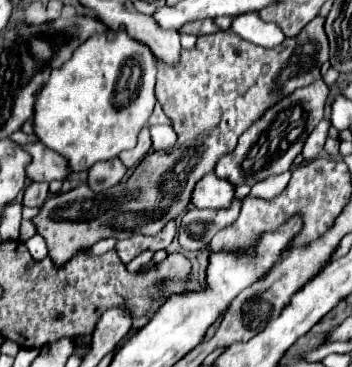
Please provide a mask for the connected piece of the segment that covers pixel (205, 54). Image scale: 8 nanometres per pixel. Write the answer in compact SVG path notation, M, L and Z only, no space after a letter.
M318 16L314 22L306 24L306 30L294 38L286 38L280 46L266 50L262 46L254 46L250 42L244 42L244 38L238 38L232 30L206 34L198 38L198 44L194 50L182 50L180 64L170 68L166 64L158 66L158 82L156 82L156 98L162 104L162 110L168 118L172 118L172 126L178 134L178 142L170 152L160 152L156 156L154 150L142 158L142 162L136 166L132 176L124 182L118 182L118 186L112 186L106 190L106 194L94 194L90 192L90 186L82 184L70 192L58 194L54 198L48 198L42 206L42 212L34 218L38 234L42 234L48 242L48 252L56 266L64 264L74 256L76 250L84 246L92 246L102 238L130 238L132 234L156 234L162 230L162 226L168 220L174 220L180 216L180 212L188 206L190 194L194 184L208 172L214 170L214 164L220 156L234 150L240 134L262 114L266 108L276 104L280 98L288 96L296 88L308 86L316 80L320 80L320 64L328 60L328 38L324 32L326 18Z

